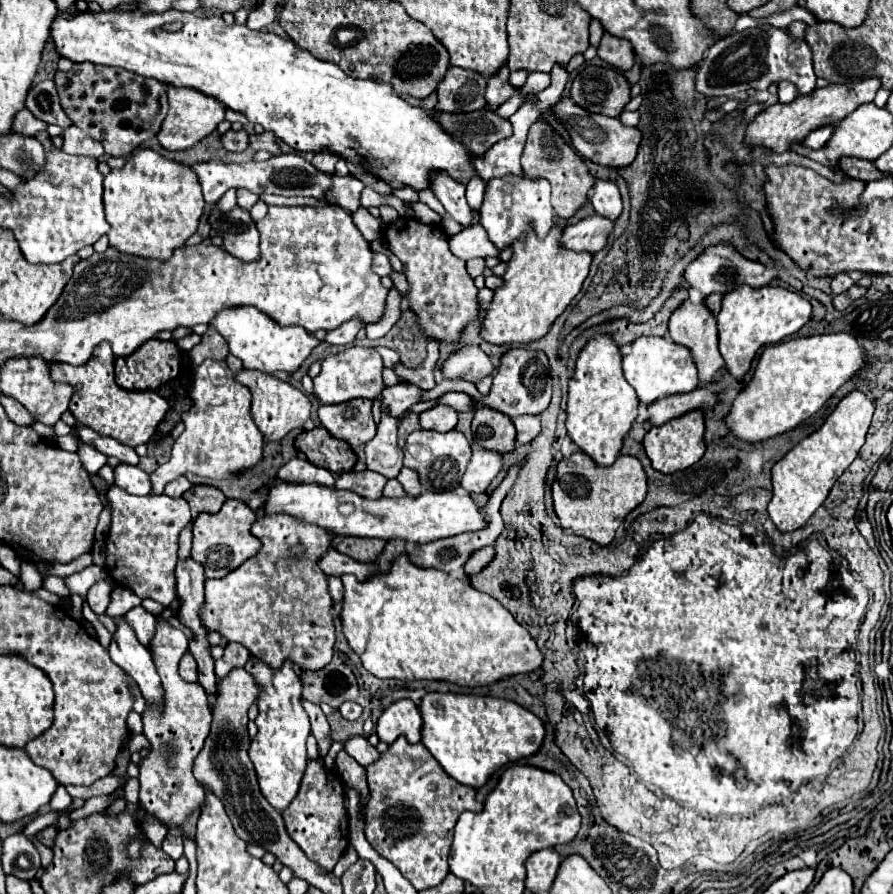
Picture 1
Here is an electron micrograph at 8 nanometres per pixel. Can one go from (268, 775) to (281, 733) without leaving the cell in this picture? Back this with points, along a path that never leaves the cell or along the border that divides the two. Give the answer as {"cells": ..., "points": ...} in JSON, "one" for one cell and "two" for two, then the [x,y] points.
{"cells":"one","points":[[271,754]]}

